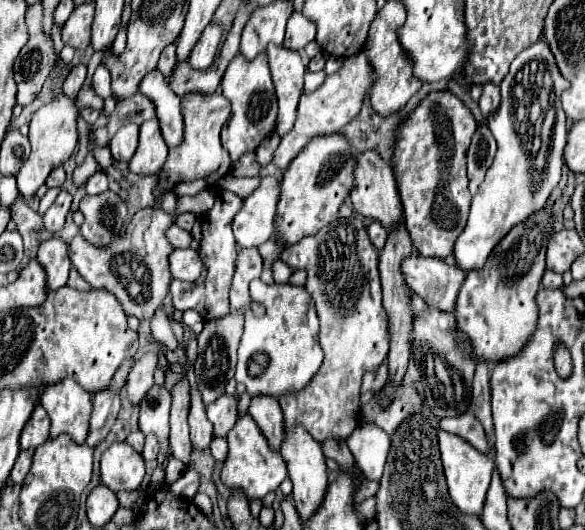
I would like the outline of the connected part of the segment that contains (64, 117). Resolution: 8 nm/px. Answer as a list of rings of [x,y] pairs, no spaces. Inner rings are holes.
[[[106,48],[102,52],[95,52],[88,65],[87,65],[87,77],[82,90],[80,90],[80,96],[78,100],[70,100],[68,96],[58,96],[54,98],[52,102],[44,104],[32,118],[30,122],[30,144],[32,144],[32,152],[30,156],[24,160],[22,168],[18,170],[16,174],[16,180],[18,180],[18,190],[22,192],[24,198],[30,198],[36,194],[36,190],[46,182],[48,174],[56,168],[56,166],[62,166],[72,154],[74,154],[74,148],[78,144],[78,130],[76,130],[76,122],[78,122],[78,116],[80,116],[80,110],[90,106],[90,108],[98,108],[102,110],[104,106],[104,100],[94,92],[92,88],[92,78],[96,68],[100,65],[102,55],[105,54],[110,48]]]

